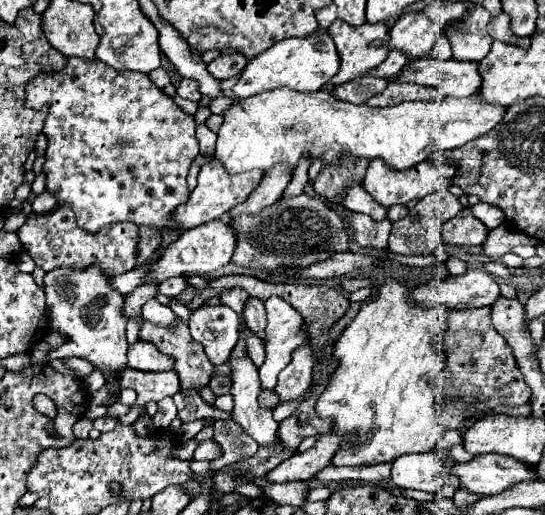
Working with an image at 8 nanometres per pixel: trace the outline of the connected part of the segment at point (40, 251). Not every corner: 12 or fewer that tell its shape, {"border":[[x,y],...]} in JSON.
{"border":[[70,207],[32,215],[18,237],[38,267],[136,267],[138,225],[88,233]]}

